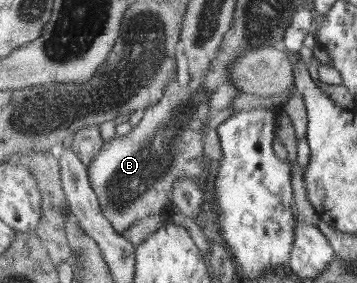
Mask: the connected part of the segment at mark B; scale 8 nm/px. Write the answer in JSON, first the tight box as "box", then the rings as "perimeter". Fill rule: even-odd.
{"box":[89,78,213,234],"perimeter":[[[191,78],[187,86],[182,86],[180,80],[172,80],[170,86],[166,87],[164,96],[152,106],[149,106],[144,111],[144,115],[140,122],[127,134],[124,136],[115,135],[108,142],[105,142],[102,151],[94,158],[92,165],[89,166],[89,179],[91,180],[93,189],[98,195],[99,201],[101,202],[104,214],[113,222],[113,227],[121,234],[125,230],[128,230],[132,224],[135,224],[139,220],[145,220],[150,216],[154,215],[166,215],[167,214],[167,204],[173,202],[173,190],[174,185],[181,176],[189,178],[196,182],[196,178],[202,178],[200,174],[206,172],[206,160],[204,160],[204,140],[206,140],[206,133],[208,129],[204,129],[204,126],[208,124],[208,118],[213,113],[211,104],[209,103],[209,96],[205,92],[203,87],[203,81],[197,81]]]}

